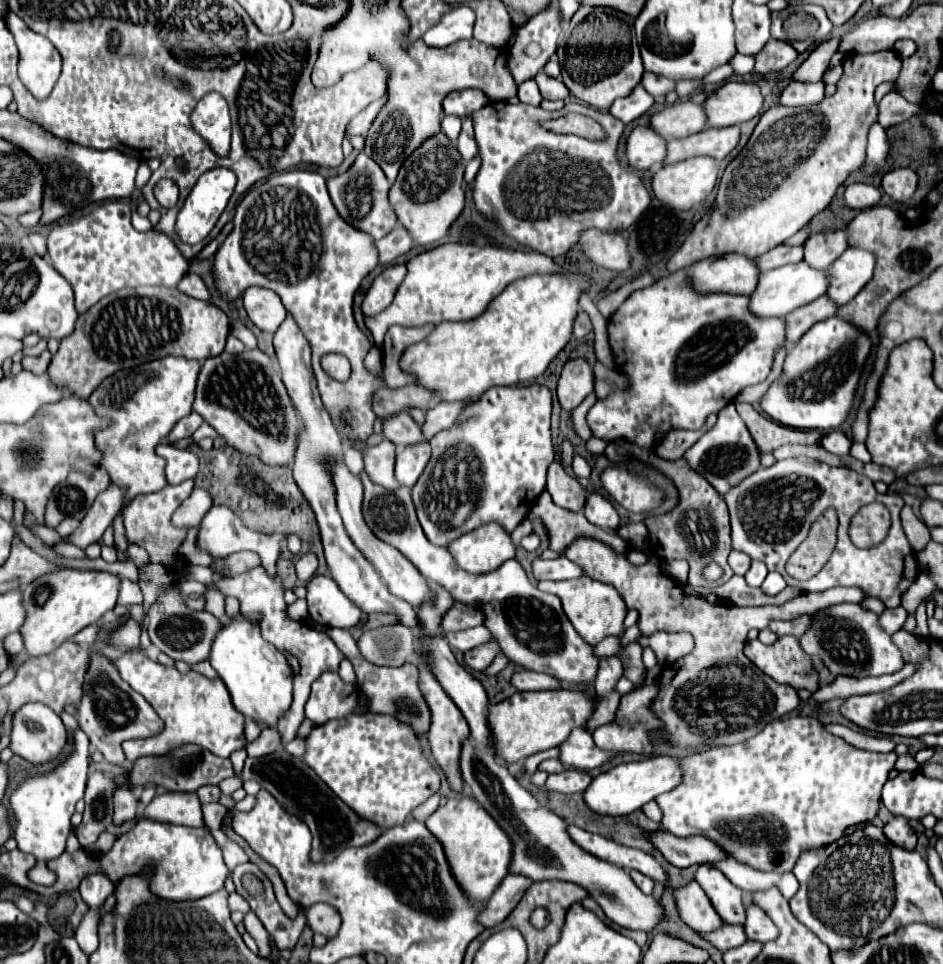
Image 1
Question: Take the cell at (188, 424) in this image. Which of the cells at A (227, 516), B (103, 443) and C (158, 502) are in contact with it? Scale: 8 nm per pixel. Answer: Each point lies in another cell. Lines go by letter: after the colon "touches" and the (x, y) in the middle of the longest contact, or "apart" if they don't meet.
A: apart
B: touches (175, 424)
C: apart

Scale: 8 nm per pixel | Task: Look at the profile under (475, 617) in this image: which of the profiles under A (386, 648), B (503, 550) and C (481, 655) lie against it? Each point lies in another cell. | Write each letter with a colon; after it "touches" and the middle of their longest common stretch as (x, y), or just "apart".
A: apart
B: apart
C: apart

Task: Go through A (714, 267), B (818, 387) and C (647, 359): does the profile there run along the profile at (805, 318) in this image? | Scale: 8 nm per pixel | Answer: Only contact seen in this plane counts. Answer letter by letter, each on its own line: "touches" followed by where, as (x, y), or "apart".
A: apart
B: touches (810, 328)
C: touches (785, 331)

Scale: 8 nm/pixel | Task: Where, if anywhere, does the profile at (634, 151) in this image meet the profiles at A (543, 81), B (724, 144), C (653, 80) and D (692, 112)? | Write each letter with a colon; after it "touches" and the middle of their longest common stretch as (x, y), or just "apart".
A: apart
B: touches (665, 152)
C: apart
D: touches (656, 133)

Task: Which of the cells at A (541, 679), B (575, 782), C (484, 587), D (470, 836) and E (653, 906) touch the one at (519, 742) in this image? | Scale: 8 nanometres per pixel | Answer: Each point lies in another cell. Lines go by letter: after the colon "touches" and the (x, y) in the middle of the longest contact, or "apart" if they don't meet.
A: touches (539, 690)
B: apart
C: touches (577, 687)
D: apart
E: touches (499, 759)

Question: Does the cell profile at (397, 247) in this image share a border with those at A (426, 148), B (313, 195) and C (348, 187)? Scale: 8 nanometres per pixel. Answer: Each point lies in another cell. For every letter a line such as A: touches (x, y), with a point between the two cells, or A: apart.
A: touches (408, 232)
B: touches (377, 251)
C: touches (386, 233)

